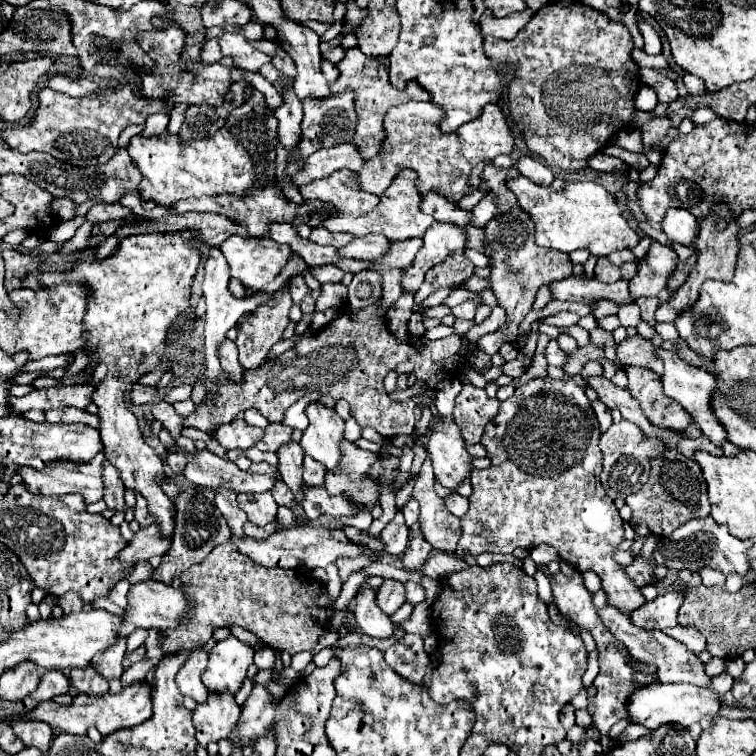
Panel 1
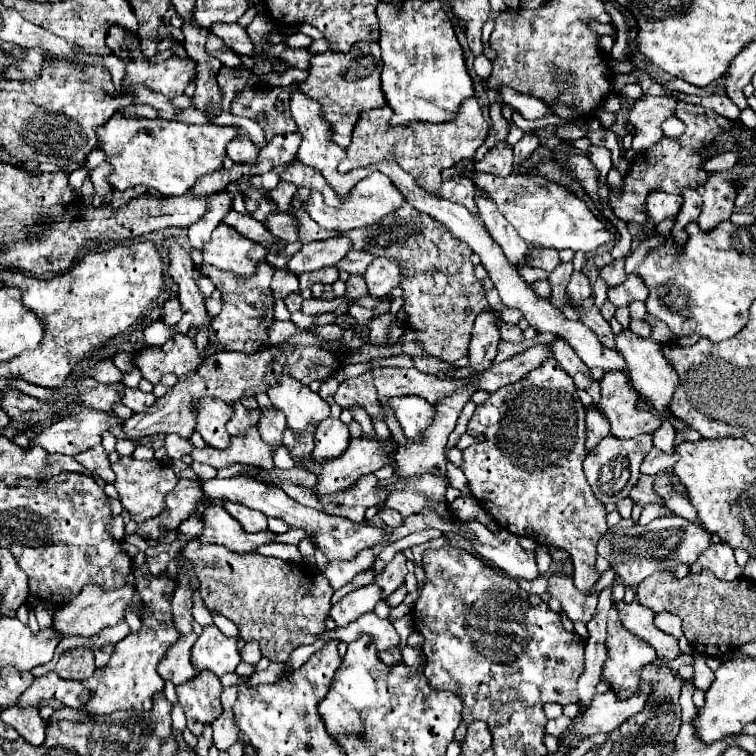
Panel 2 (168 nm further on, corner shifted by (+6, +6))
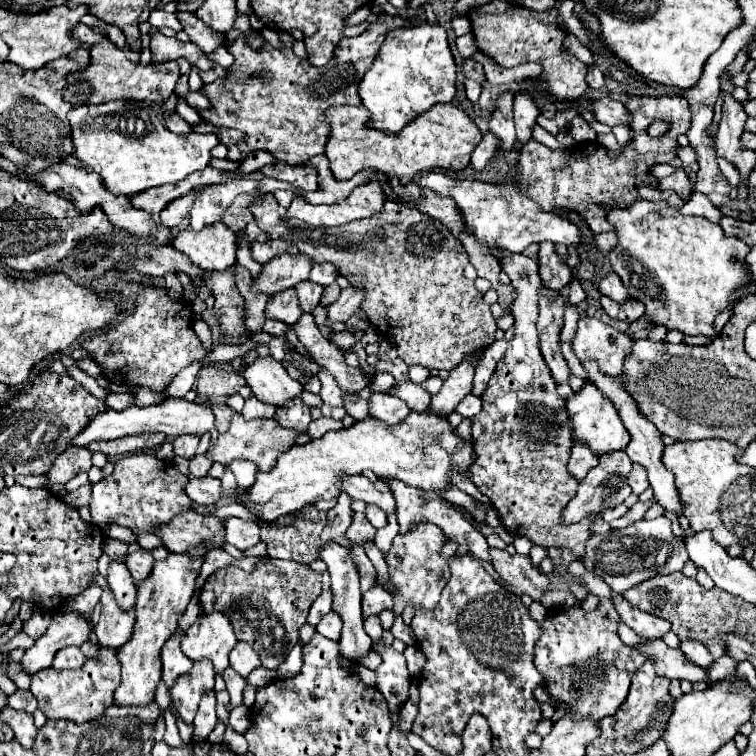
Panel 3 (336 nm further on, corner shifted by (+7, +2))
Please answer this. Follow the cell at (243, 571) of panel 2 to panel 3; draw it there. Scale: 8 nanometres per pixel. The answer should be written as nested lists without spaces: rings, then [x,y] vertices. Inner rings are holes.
[[[272,559],[268,563],[258,563],[256,569],[246,577],[240,579],[240,574],[245,573],[240,567],[224,567],[214,572],[200,590],[200,603],[204,613],[222,611],[240,641],[246,641],[258,653],[262,665],[266,669],[278,669],[284,661],[286,653],[298,641],[298,627],[306,623],[312,597],[298,597],[304,591],[316,591],[316,597],[322,593],[320,573],[314,573],[308,565],[296,561],[282,561]],[[250,585],[250,587],[248,587]],[[268,591],[268,597],[264,595]],[[308,599],[308,601],[306,601]]]

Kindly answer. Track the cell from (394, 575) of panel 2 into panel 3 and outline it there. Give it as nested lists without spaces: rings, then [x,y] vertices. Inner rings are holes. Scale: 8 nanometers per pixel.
[[[376,585],[374,589],[364,593],[364,617],[378,615],[384,609],[392,609],[394,595],[386,591],[382,585]]]

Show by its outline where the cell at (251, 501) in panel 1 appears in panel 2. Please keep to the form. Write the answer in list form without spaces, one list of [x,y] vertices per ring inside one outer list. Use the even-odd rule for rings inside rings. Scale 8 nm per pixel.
[[[225,501],[223,507],[225,507],[225,511],[229,511],[229,515],[233,515],[233,519],[237,519],[241,523],[241,527],[245,531],[259,533],[259,531],[267,529],[267,515],[253,511],[249,507],[243,507],[239,503],[231,503],[231,501]]]

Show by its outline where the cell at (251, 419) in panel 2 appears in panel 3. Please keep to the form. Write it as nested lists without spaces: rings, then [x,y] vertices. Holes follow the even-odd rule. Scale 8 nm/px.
[[[214,403],[212,411],[216,415],[216,429],[218,433],[226,433],[230,427],[230,419],[234,417],[234,411],[226,403]]]

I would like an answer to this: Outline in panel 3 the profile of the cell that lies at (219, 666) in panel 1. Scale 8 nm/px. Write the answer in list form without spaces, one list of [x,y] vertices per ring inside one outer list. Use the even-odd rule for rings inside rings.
[[[208,613],[204,621],[194,623],[182,641],[182,651],[192,661],[210,659],[216,673],[222,675],[228,663],[228,653],[236,645],[236,635],[232,625],[222,613]]]

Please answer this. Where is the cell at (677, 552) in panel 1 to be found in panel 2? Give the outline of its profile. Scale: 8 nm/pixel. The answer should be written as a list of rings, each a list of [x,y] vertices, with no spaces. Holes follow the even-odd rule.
[[[661,517],[651,521],[647,527],[631,525],[623,527],[615,533],[607,531],[597,541],[597,555],[605,557],[609,565],[615,569],[615,577],[619,583],[627,587],[639,585],[645,577],[657,573],[657,571],[675,571],[675,565],[679,563],[695,563],[695,559],[709,547],[711,533],[703,531],[701,527],[681,519],[681,517]]]

